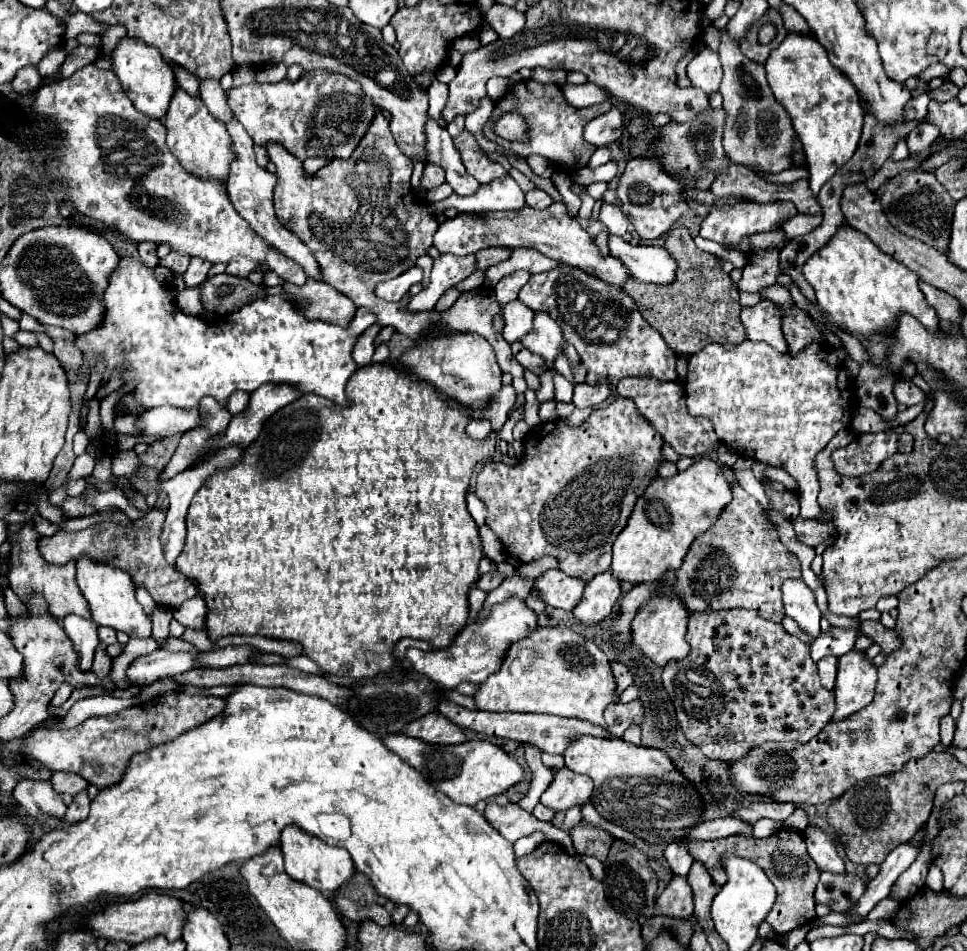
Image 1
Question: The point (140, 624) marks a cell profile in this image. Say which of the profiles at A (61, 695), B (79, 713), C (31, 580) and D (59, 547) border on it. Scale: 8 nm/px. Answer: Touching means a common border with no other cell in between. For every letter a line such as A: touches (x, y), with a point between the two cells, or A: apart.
A: apart
B: apart
C: touches (80, 590)
D: touches (109, 563)

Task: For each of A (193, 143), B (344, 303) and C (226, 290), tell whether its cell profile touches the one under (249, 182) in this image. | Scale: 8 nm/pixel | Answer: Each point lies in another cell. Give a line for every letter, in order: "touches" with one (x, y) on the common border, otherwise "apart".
A: touches (231, 150)
B: touches (314, 278)
C: apart

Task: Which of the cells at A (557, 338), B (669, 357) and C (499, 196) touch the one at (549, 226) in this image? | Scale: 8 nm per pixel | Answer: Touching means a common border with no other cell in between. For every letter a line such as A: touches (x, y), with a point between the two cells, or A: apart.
A: apart
B: touches (592, 274)
C: touches (473, 211)

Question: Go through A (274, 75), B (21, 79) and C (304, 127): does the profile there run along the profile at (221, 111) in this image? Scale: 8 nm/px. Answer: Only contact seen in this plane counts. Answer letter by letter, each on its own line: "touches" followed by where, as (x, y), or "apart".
A: apart
B: apart
C: touches (228, 104)

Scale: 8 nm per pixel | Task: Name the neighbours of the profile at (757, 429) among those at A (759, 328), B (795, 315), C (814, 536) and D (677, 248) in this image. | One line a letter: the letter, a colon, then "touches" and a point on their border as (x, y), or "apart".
A: touches (767, 343)
B: touches (805, 347)
C: touches (814, 520)
D: touches (716, 342)

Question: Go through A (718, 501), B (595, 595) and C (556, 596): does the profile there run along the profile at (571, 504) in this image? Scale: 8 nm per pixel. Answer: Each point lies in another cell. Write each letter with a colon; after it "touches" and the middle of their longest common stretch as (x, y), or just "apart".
A: touches (627, 519)
B: touches (598, 573)
C: touches (571, 575)

